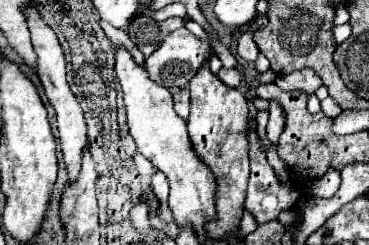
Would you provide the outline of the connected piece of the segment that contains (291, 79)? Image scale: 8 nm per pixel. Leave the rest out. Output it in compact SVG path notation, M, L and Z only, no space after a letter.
M301 69L289 75L277 75L275 83L283 89L283 91L305 91L309 96L315 93L315 89L321 85L321 79L317 77L317 73L313 69Z

